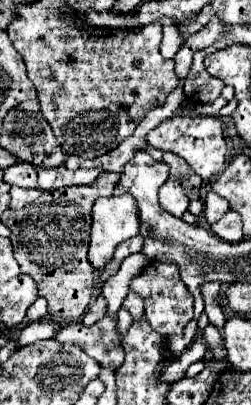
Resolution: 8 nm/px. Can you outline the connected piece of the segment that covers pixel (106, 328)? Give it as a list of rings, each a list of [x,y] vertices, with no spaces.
[[[103,316],[97,324],[67,324],[63,326],[55,340],[71,342],[83,348],[91,358],[95,358],[101,366],[109,366],[117,370],[123,364],[123,344],[121,334],[117,332],[117,318]]]

